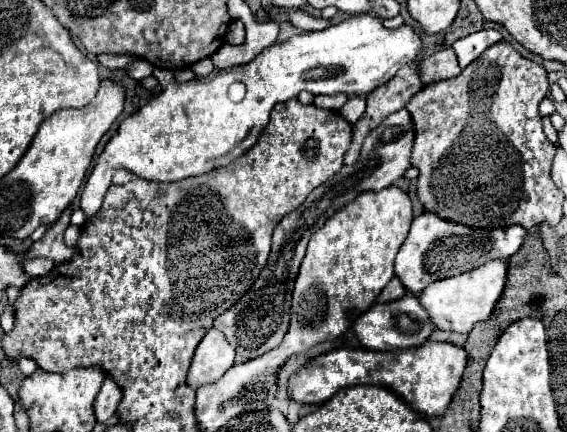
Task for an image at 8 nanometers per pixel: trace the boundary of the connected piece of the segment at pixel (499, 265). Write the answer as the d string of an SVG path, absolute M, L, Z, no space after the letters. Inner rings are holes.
M496 258L496 260L490 260L490 262L486 262L486 264L470 270L466 274L432 282L420 294L420 302L428 310L432 322L440 330L470 332L474 328L474 324L484 322L486 318L490 318L490 314L492 314L498 298L504 292L506 274L508 274L508 262Z

